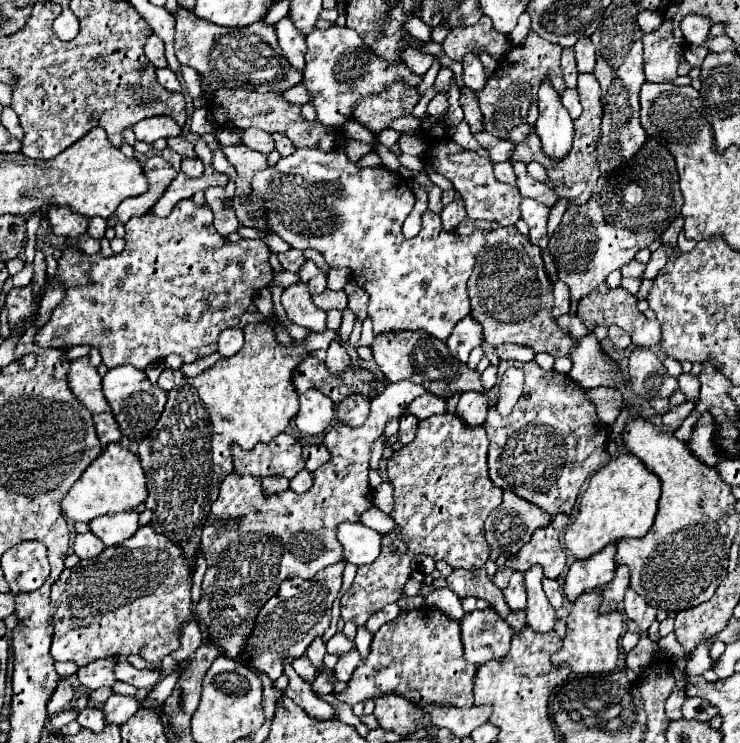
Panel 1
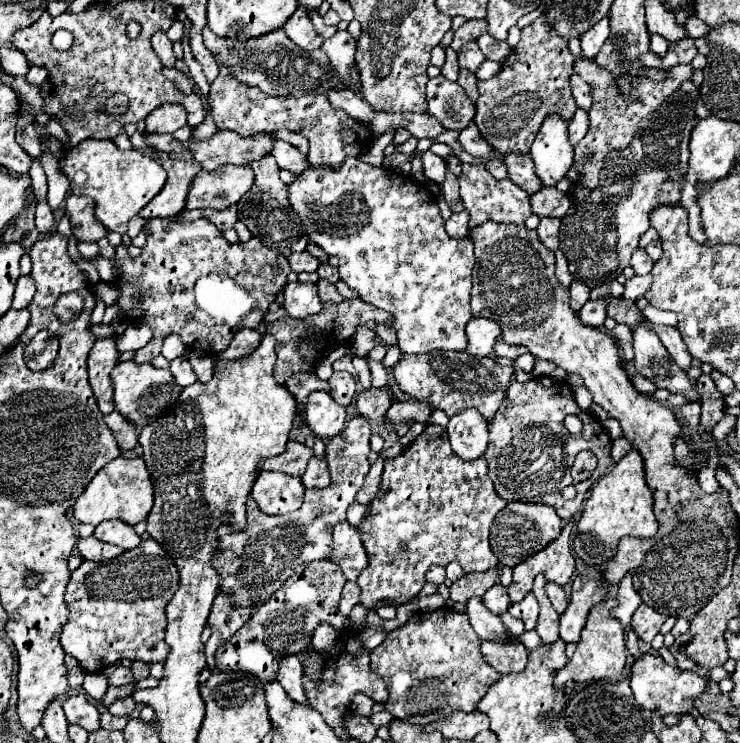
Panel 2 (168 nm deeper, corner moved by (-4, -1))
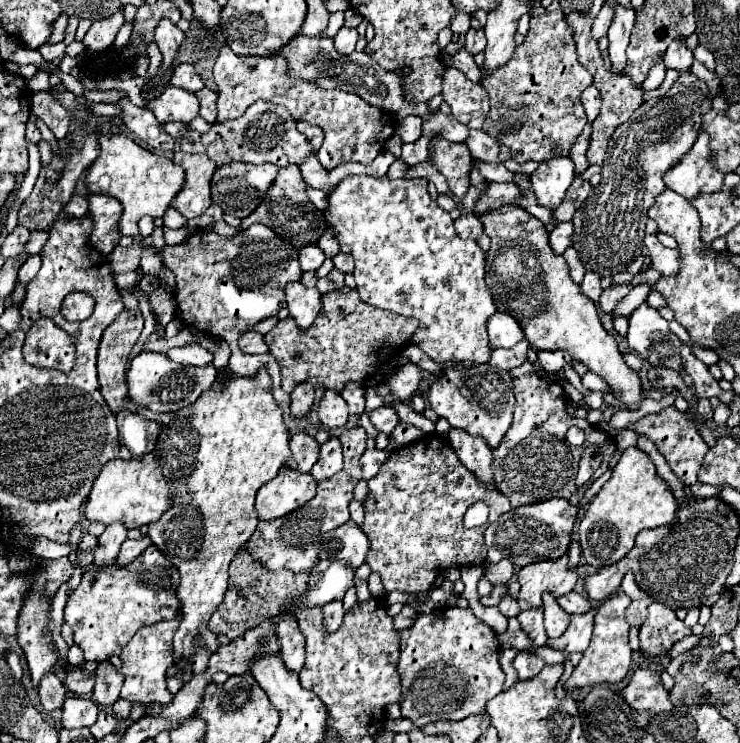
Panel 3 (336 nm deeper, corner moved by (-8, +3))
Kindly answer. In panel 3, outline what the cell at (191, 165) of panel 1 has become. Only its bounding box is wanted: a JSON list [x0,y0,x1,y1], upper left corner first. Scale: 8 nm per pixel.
[202,101,314,167]

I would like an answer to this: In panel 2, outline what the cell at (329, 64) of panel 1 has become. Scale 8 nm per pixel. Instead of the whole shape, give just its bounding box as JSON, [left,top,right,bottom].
[320,31,356,83]

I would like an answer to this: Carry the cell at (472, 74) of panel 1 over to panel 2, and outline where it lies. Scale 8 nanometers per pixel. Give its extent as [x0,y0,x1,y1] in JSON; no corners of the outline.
[458,41,486,71]

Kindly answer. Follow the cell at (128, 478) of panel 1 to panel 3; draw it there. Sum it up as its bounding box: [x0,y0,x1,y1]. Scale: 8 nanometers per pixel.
[84,453,170,529]

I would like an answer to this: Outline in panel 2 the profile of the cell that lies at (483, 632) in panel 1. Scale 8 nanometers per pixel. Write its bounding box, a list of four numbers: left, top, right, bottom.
[482,641,528,675]

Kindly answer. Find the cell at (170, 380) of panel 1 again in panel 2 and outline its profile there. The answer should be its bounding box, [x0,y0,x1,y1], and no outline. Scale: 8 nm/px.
[170,357,196,387]

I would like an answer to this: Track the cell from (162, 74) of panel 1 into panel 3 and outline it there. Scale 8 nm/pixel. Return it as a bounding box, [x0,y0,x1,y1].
[170,63,204,91]

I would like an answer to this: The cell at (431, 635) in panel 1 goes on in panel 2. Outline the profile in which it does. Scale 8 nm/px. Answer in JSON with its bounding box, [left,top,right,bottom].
[372,607,500,727]

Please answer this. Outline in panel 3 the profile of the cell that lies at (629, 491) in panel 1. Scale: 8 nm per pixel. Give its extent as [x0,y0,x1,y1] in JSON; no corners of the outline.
[580,447,676,567]

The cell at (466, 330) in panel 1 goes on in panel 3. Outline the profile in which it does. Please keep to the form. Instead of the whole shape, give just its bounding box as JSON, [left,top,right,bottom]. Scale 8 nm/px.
[486,313,524,349]

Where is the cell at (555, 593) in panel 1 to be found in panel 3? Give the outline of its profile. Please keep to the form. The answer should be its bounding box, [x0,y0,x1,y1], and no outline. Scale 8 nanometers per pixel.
[556,591,592,615]

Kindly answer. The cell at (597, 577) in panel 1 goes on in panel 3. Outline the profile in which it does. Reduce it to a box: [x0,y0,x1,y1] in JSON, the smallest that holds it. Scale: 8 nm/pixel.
[546,607,598,651]

